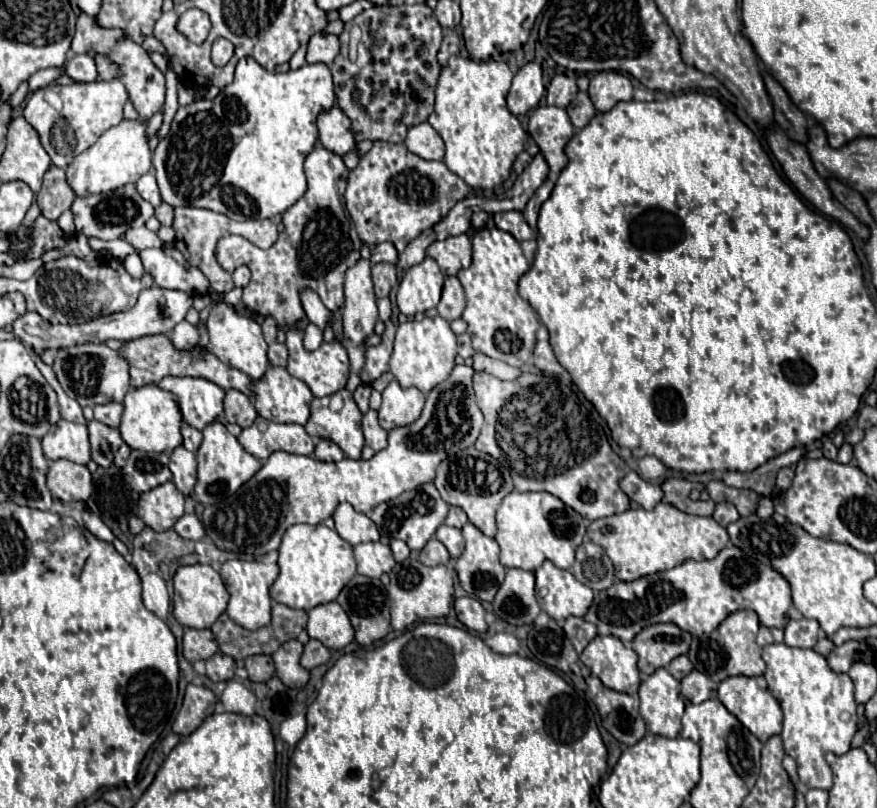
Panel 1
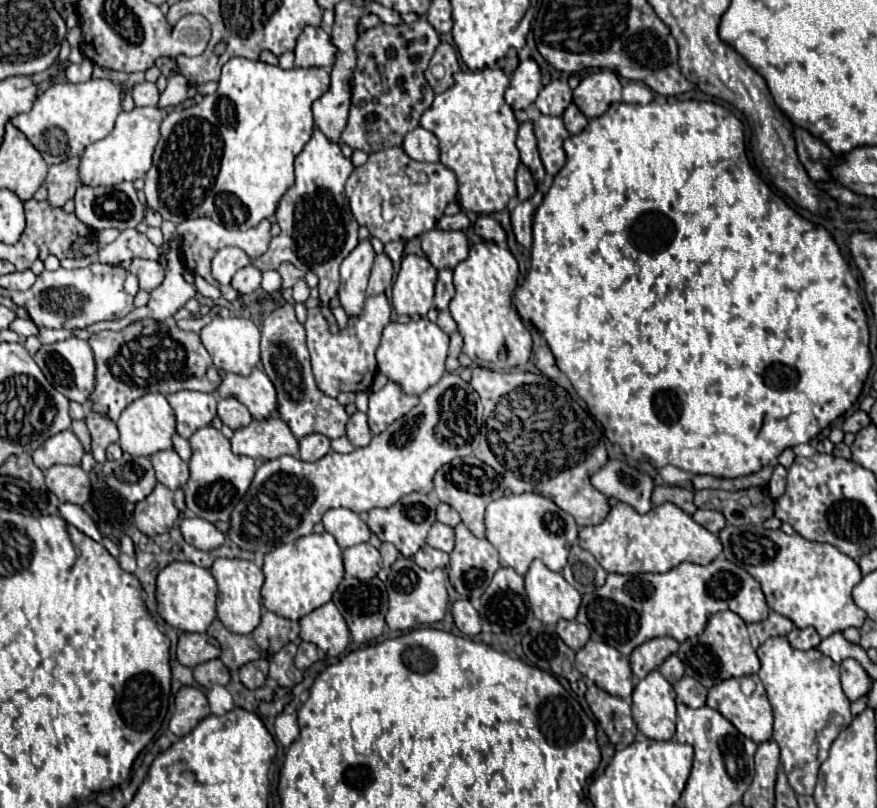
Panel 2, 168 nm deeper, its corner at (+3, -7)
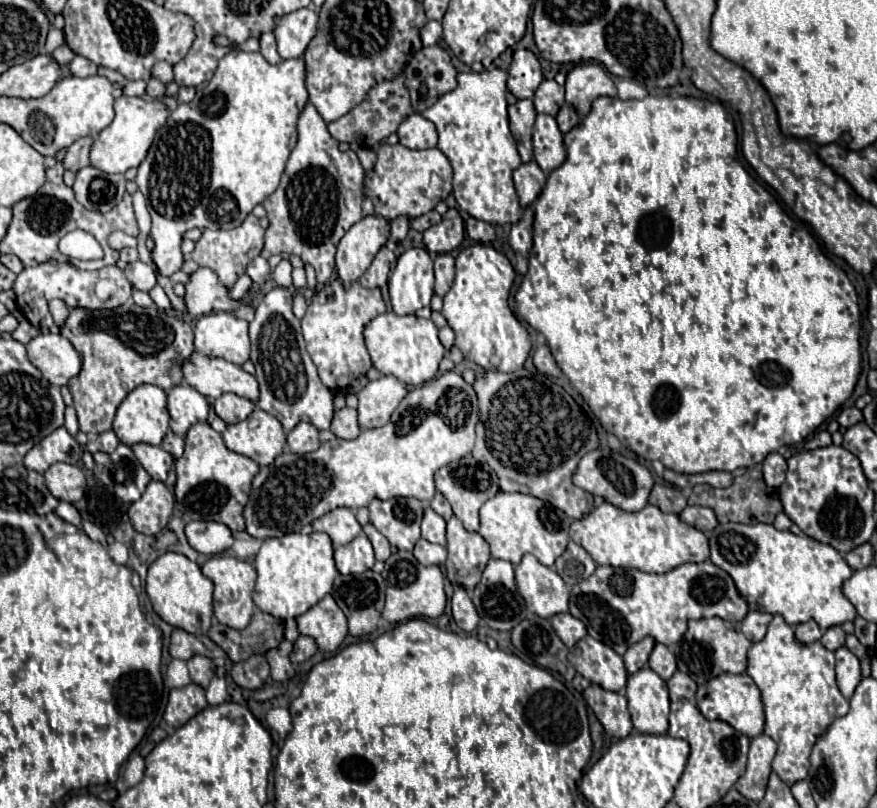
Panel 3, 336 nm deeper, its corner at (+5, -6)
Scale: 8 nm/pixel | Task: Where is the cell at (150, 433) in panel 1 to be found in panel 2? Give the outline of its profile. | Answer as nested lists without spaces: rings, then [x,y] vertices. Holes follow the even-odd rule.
[[[148,392],[146,396],[140,396],[132,404],[128,404],[118,418],[118,430],[120,430],[120,448],[132,456],[152,456],[160,450],[172,448],[172,436],[176,432],[176,416],[172,406],[168,404],[166,396],[158,392]]]

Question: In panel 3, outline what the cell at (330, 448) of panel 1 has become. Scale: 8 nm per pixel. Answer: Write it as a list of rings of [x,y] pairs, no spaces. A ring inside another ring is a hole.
[[[298,423],[290,433],[288,433],[288,447],[292,453],[306,455],[312,453],[320,447],[318,439],[318,429],[312,427],[312,423]]]

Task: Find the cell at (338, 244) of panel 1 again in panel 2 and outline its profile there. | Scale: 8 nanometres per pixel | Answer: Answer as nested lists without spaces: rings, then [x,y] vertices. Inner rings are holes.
[[[314,128],[312,138],[294,160],[296,180],[278,202],[276,218],[280,224],[280,234],[272,238],[266,254],[262,254],[256,260],[248,258],[238,248],[218,250],[218,254],[212,260],[213,278],[221,285],[228,285],[236,270],[248,264],[254,264],[262,272],[266,272],[276,270],[282,262],[294,262],[298,266],[306,266],[306,270],[318,276],[320,300],[328,304],[330,298],[338,294],[340,286],[338,268],[342,260],[358,244],[358,222],[354,220],[344,194],[344,184],[350,172],[354,172],[352,160],[340,152],[340,146],[336,142],[330,142],[318,128]]]

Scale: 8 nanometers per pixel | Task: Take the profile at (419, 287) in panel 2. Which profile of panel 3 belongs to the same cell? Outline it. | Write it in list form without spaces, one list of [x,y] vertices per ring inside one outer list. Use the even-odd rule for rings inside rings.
[[[408,249],[398,257],[396,269],[390,273],[388,279],[390,287],[390,303],[394,307],[396,315],[410,315],[416,313],[422,307],[430,305],[432,299],[432,287],[434,287],[434,269],[432,269],[432,259],[426,249]]]

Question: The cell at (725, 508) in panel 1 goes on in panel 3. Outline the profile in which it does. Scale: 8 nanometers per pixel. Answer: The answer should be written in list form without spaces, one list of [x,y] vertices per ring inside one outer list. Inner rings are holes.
[[[686,507],[680,513],[680,519],[684,519],[684,523],[688,523],[688,525],[692,525],[704,533],[710,533],[718,525],[714,511],[708,507]]]

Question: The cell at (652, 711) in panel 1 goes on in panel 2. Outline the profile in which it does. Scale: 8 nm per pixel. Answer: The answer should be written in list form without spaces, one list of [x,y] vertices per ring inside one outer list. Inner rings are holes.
[[[658,670],[650,672],[650,676],[634,686],[632,718],[646,738],[670,740],[674,736],[674,690]]]

